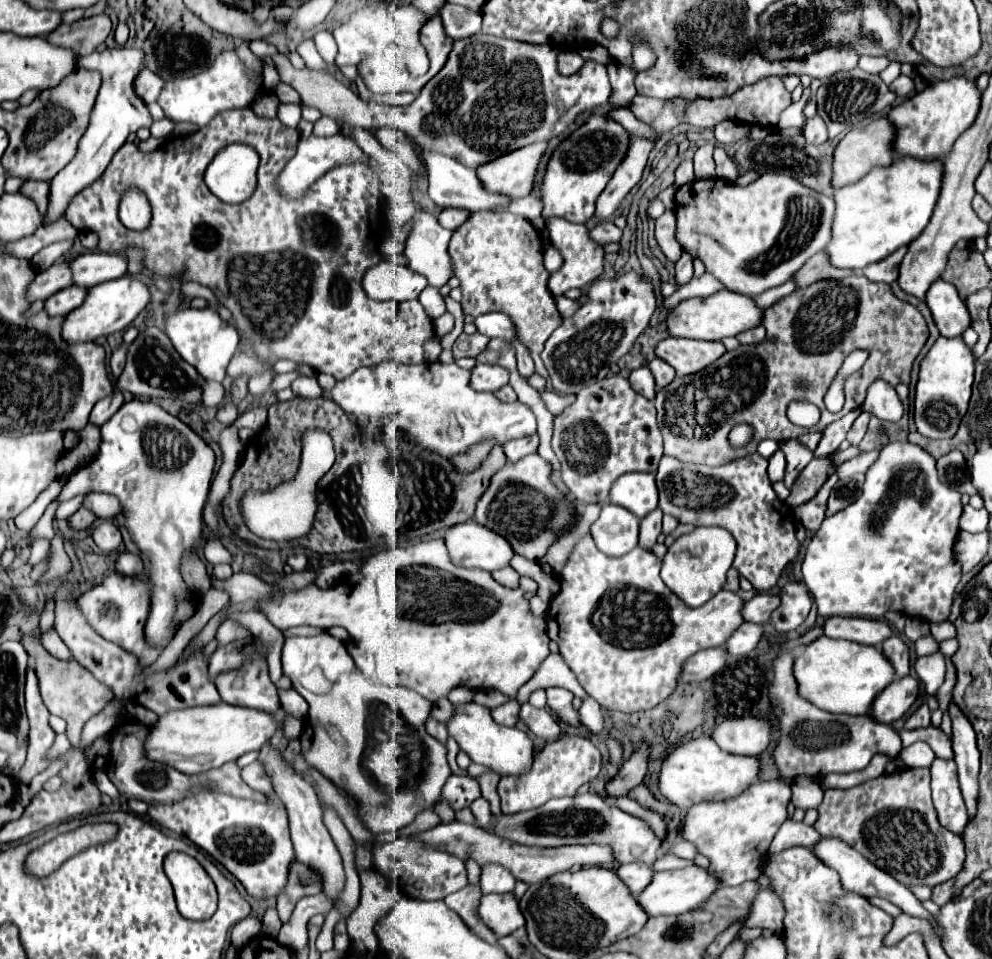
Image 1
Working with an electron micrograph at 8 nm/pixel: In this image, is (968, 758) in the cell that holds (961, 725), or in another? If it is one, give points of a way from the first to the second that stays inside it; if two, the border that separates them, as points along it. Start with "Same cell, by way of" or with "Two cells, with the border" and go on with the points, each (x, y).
Same cell, by way of (971, 757)

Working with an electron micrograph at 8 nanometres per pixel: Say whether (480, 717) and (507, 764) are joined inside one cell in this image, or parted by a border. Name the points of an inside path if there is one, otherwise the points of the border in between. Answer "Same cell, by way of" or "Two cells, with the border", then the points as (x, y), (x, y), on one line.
Same cell, by way of (498, 741)

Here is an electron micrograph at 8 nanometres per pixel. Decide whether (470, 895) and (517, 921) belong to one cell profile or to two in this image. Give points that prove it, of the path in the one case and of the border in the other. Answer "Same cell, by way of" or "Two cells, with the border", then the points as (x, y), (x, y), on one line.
Two cells, with the border (484, 894), (480, 901), (479, 914), (482, 916), (483, 922), (487, 924), (489, 928), (491, 928), (491, 930), (498, 936), (498, 938)

